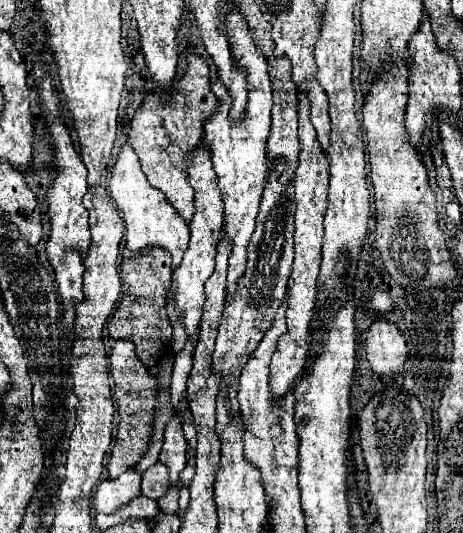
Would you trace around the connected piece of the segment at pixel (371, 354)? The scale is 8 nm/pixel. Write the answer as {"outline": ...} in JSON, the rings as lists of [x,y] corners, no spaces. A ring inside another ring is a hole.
{"outline":[[[376,318],[366,332],[368,362],[376,374],[392,376],[404,362],[409,350],[402,332],[396,324]]]}

